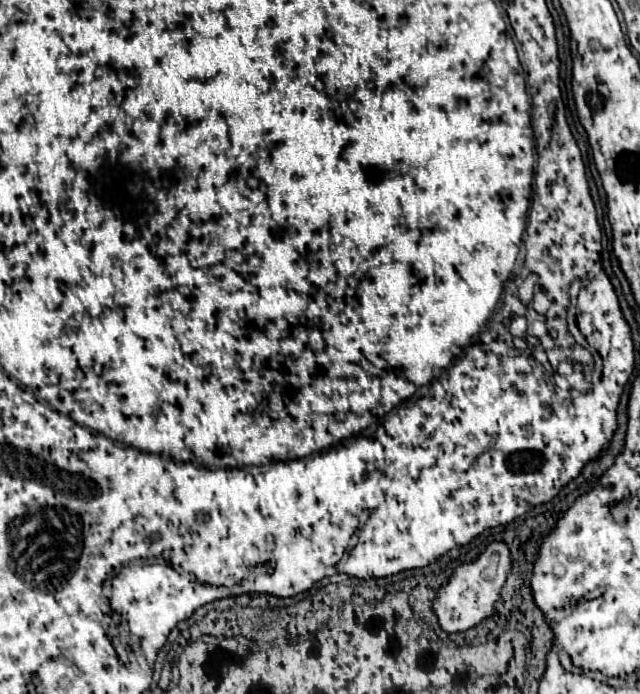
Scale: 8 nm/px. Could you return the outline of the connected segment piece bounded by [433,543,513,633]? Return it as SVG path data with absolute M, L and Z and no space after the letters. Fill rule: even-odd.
M493 543L477 557L477 561L459 565L457 571L453 573L453 577L449 579L449 583L445 587L441 587L441 591L433 603L441 629L447 633L463 633L463 631L477 627L481 623L481 619L487 619L491 615L493 605L499 599L503 581L507 579L507 573L511 567L513 567L511 551L503 543Z

